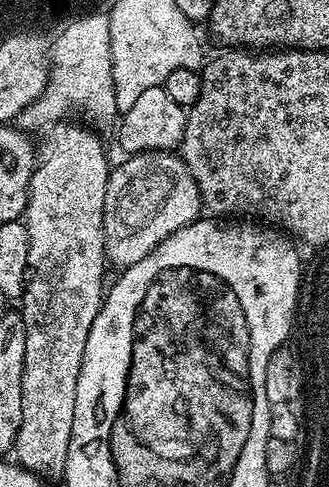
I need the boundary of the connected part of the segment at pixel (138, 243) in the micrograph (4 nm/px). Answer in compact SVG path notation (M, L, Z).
M136 152L126 157L124 164L115 164L111 177L105 186L105 202L103 203L103 238L108 265L115 270L122 270L141 262L145 254L149 254L169 234L189 226L200 219L204 211L203 199L197 190L197 182L193 182L193 174L189 174L189 166L185 166L182 156L170 152Z

